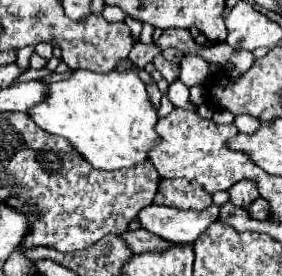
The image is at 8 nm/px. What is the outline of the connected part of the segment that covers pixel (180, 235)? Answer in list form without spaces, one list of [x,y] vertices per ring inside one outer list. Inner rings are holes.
[[[149,205],[139,211],[137,219],[143,229],[171,241],[171,243],[193,243],[213,219],[219,217],[219,207],[211,205],[205,211],[181,211],[163,205]]]

